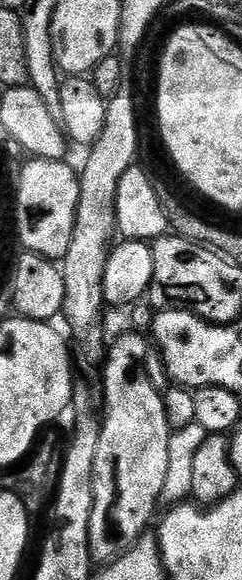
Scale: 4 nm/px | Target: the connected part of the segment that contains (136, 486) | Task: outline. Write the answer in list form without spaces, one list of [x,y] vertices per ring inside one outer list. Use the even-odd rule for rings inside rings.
[[[130,332],[123,334],[115,343],[110,343],[105,354],[103,366],[103,414],[101,410],[101,425],[99,427],[99,443],[97,444],[97,460],[95,461],[95,499],[93,500],[93,512],[89,520],[89,540],[91,541],[91,557],[96,563],[106,564],[115,561],[120,554],[131,549],[140,538],[144,537],[147,521],[155,514],[155,505],[160,504],[165,488],[165,480],[169,473],[170,448],[172,428],[166,420],[166,410],[163,404],[163,394],[155,391],[151,378],[147,375],[147,342],[142,333]]]

